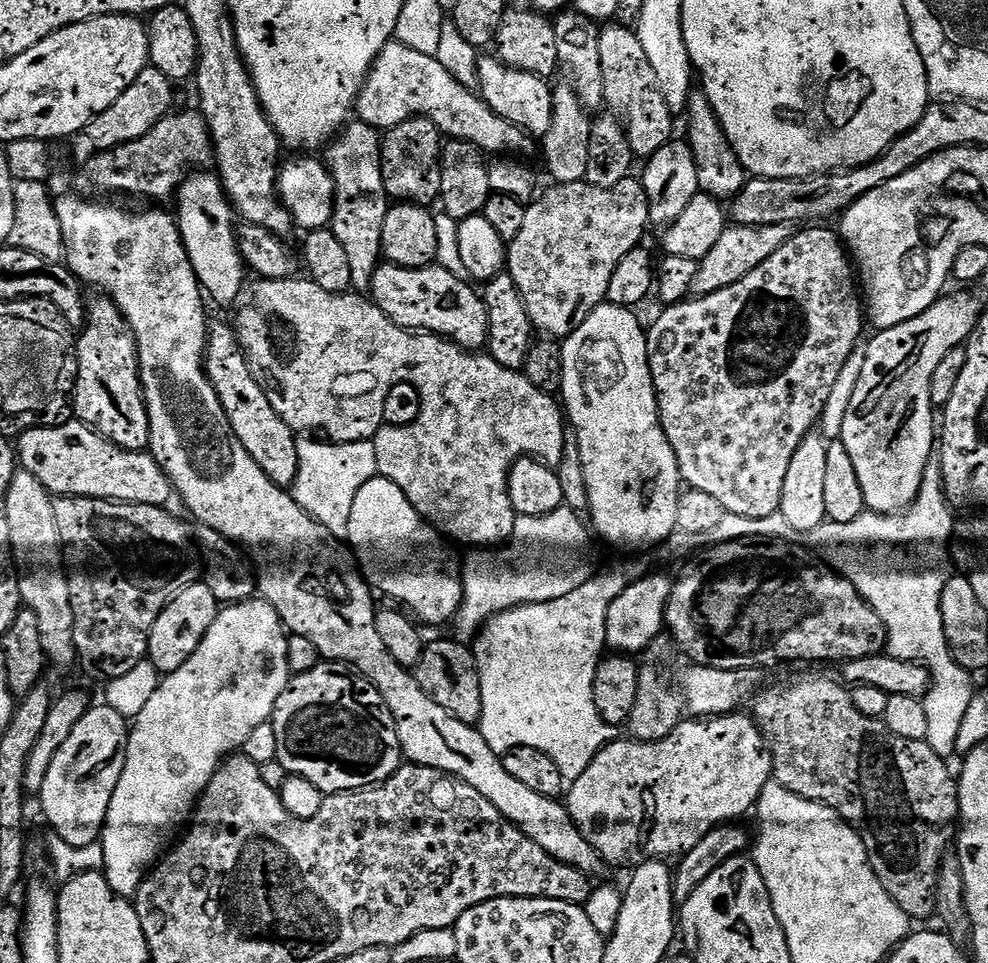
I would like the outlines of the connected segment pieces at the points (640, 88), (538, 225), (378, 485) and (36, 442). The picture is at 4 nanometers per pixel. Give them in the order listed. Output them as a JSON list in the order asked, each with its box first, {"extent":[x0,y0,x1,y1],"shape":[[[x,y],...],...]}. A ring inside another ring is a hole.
[{"extent":[598,22,674,158],"shape":[[[608,22],[600,29],[598,51],[602,57],[605,105],[623,120],[633,157],[647,158],[654,155],[673,139],[674,114],[662,94],[654,66],[650,66],[650,58],[646,58],[646,50],[642,50],[642,42],[629,25]]]},{"extent":[506,178,650,338],"shape":[[[629,178],[618,182],[618,186],[613,188],[599,188],[589,184],[584,180],[579,180],[573,184],[553,183],[549,192],[541,191],[526,207],[526,222],[522,225],[522,231],[518,233],[518,238],[514,238],[506,248],[506,270],[514,278],[514,283],[518,286],[518,294],[522,294],[522,302],[526,302],[526,314],[530,314],[530,322],[537,333],[548,338],[567,338],[586,318],[608,298],[608,287],[610,286],[610,274],[614,274],[614,266],[622,262],[630,250],[641,247],[644,231],[650,228],[648,219],[648,199],[644,193],[644,185],[639,179]]]},{"extent":[347,478,464,625],"shape":[[[377,478],[366,482],[366,486],[358,490],[358,498],[354,498],[354,507],[350,509],[347,543],[358,561],[359,571],[369,585],[377,593],[385,592],[390,599],[397,600],[392,602],[407,609],[421,625],[455,621],[456,611],[464,597],[461,561],[456,561],[455,554],[447,548],[449,545],[440,533],[418,514],[418,510],[411,505],[410,499],[394,481]]]},{"extent":[14,418,174,508],"shape":[[[72,418],[67,422],[59,424],[57,428],[31,428],[26,430],[15,441],[14,451],[18,457],[18,464],[21,469],[28,471],[30,474],[38,478],[42,486],[53,497],[59,498],[61,496],[81,496],[82,498],[98,498],[99,500],[121,500],[123,504],[149,504],[155,508],[167,505],[168,499],[173,499],[174,489],[171,480],[168,479],[166,473],[161,470],[160,463],[152,456],[151,451],[145,450],[143,452],[127,452],[125,448],[119,448],[114,442],[110,442],[102,434],[98,434],[89,428],[87,424],[80,423],[79,419]]]}]

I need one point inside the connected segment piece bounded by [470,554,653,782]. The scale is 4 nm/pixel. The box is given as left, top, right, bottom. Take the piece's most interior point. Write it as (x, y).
(536, 663)

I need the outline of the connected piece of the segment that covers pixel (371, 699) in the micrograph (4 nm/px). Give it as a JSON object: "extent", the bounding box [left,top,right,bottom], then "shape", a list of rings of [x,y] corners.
{"extent":[270,662,402,794],"shape":[[[322,662],[306,674],[292,676],[274,706],[270,723],[278,738],[276,759],[286,766],[289,774],[314,782],[314,786],[326,794],[356,792],[360,788],[383,784],[402,767],[396,723],[382,694],[365,676],[346,664]]]}

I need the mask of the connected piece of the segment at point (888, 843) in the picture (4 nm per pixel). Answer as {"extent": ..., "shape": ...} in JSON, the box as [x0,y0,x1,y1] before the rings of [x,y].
{"extent":[751,672,960,921],"shape":[[[808,672],[805,676],[790,681],[789,684],[776,684],[773,688],[765,687],[757,692],[751,701],[751,715],[756,723],[762,726],[764,739],[768,741],[768,750],[772,753],[772,774],[775,783],[802,798],[825,804],[827,808],[838,813],[847,824],[851,824],[852,829],[862,838],[870,866],[874,870],[878,882],[882,882],[882,886],[886,886],[886,894],[890,894],[890,898],[894,898],[894,902],[898,902],[901,910],[913,921],[924,920],[928,915],[931,917],[936,910],[938,870],[942,858],[953,843],[954,829],[960,819],[960,785],[954,772],[948,769],[949,761],[939,757],[928,745],[927,740],[898,738],[898,734],[891,732],[884,725],[883,720],[866,718],[866,714],[862,714],[862,710],[858,710],[858,706],[854,706],[851,691],[837,677],[836,680],[832,676],[819,676],[816,672]]]}

